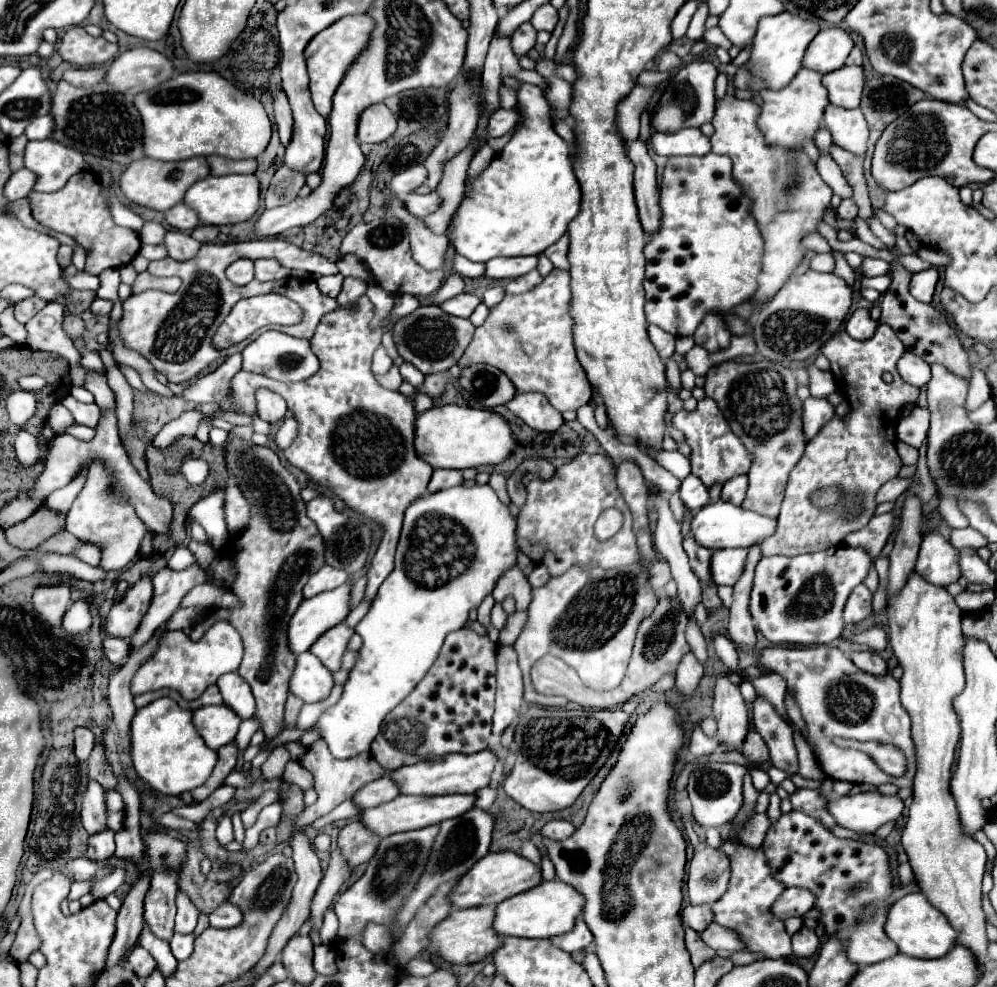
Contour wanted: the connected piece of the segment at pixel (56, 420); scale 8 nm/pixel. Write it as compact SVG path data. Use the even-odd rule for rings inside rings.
M61 402L53 404L51 410L49 410L49 426L53 428L53 432L55 434L63 434L63 432L67 432L67 428L71 424L75 424L71 412Z

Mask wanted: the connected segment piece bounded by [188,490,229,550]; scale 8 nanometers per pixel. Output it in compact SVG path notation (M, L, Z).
M217 490L201 498L188 513L189 522L197 522L205 528L208 544L215 550L221 550L221 546L225 546L225 542L229 540L225 510L223 510L223 494L225 490Z

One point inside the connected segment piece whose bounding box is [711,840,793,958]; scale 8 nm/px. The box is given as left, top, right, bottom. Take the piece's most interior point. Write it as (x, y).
(745, 908)

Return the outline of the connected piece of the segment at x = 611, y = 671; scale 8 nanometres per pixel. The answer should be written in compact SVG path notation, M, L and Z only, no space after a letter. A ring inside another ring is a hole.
M639 564L617 570L579 570L573 566L567 574L551 578L545 586L533 590L529 620L513 644L519 656L519 668L523 672L525 702L553 708L567 704L565 698L535 692L531 684L531 666L545 654L565 660L571 668L575 668L583 684L593 690L611 690L619 686L631 658L639 622L647 618L657 604L657 592L645 576L647 572ZM583 586L585 594L579 594Z

